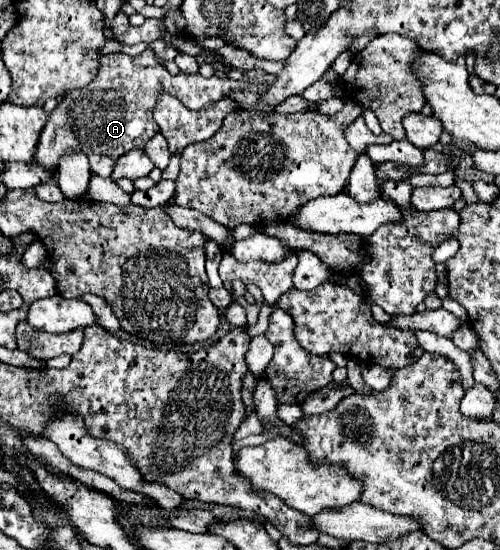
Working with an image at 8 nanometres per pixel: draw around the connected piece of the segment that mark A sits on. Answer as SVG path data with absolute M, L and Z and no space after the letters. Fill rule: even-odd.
M147 48L139 56L105 54L101 56L101 68L93 84L89 84L89 88L79 88L77 92L71 92L51 112L41 132L31 164L57 172L59 160L65 152L83 152L87 156L91 152L97 152L117 160L125 152L143 150L149 138L153 138L159 132L157 122L153 120L155 96L159 90L169 92L189 108L201 110L205 106L213 106L223 98L229 98L231 92L249 90L257 94L263 92L267 86L269 86L267 82L257 84L257 82L231 80L225 76L203 78L201 74L185 74L185 72L173 76L155 60L151 48Z

